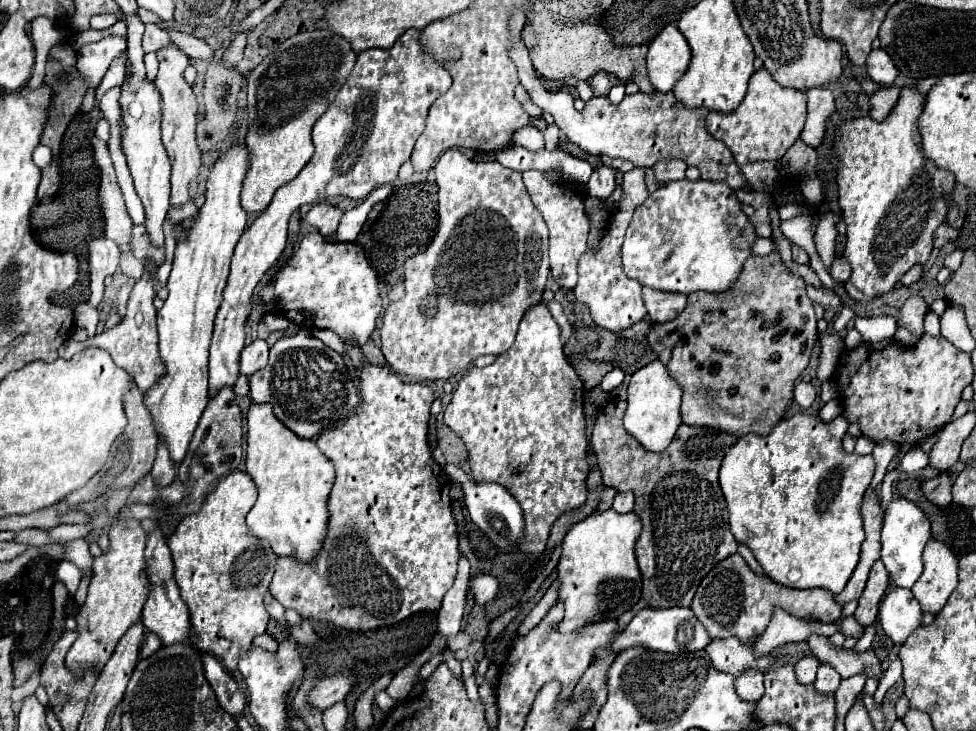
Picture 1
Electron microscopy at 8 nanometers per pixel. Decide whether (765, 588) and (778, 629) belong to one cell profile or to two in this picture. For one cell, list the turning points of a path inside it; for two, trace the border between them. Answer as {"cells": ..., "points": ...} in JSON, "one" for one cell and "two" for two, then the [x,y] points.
{"cells":"two","points":[[758,637],[765,633],[772,615],[777,609],[783,609],[785,614],[804,619],[804,621],[811,620]]}

